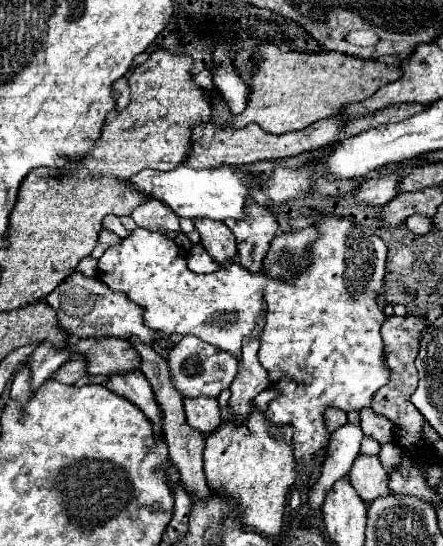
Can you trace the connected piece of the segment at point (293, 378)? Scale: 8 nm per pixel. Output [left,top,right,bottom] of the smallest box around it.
[98,216,390,476]

